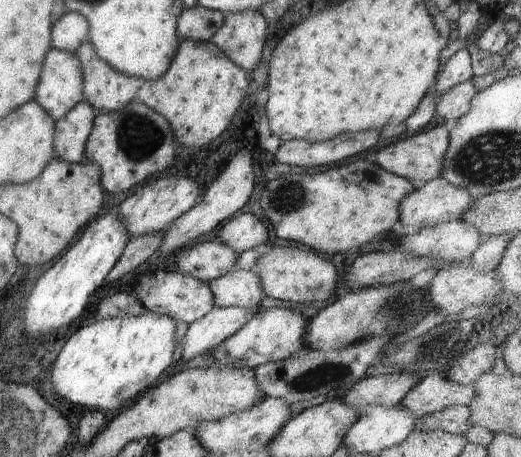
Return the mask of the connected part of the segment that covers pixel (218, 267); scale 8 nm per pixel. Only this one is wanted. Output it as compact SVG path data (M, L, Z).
M215 239L195 242L178 251L174 256L176 268L182 274L209 283L234 270L237 254L232 247L219 243Z

